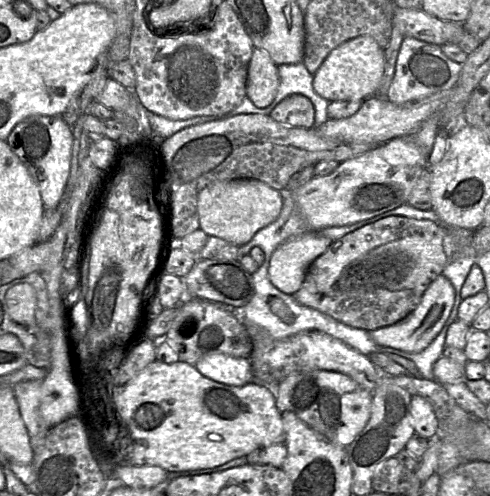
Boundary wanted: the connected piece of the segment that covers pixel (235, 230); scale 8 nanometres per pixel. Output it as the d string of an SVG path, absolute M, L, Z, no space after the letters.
M250 178L211 182L198 194L200 228L208 236L222 238L240 247L249 242L258 230L278 218L283 204L283 192Z

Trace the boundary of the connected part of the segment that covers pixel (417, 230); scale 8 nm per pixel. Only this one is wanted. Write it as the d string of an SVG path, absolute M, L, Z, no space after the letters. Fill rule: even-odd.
M401 215L380 218L347 233L318 256L308 267L301 287L292 296L303 306L368 332L403 320L420 303L423 293L452 259L459 256L459 237L431 220Z

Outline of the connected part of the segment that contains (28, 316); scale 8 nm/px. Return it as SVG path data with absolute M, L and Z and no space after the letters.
M17 283L5 295L10 318L20 325L31 325L35 320L36 292L28 283Z

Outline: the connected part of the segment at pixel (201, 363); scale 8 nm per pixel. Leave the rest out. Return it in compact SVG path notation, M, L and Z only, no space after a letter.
M212 354L198 360L195 367L203 376L229 386L243 386L253 381L250 358Z

